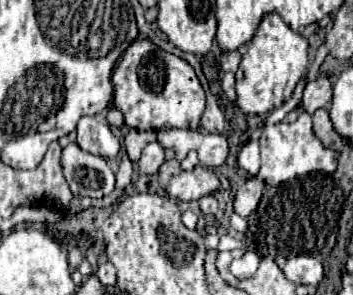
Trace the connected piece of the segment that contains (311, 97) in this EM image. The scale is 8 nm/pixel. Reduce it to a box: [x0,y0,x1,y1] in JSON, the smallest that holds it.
[303,74,333,114]

